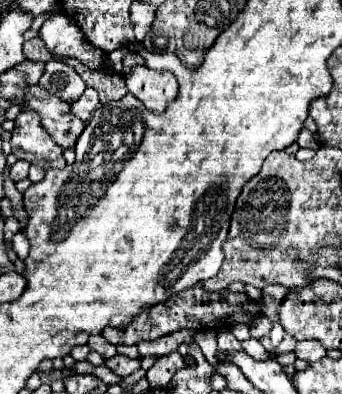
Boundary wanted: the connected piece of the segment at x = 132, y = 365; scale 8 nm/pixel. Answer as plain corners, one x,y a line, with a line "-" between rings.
116,354
114,358
108,358
108,360
106,360
106,366
108,366
114,374
118,374
120,378
124,378
124,376
128,376
128,374
132,374
134,370
140,368
140,358
132,360
132,358
128,358
128,356

